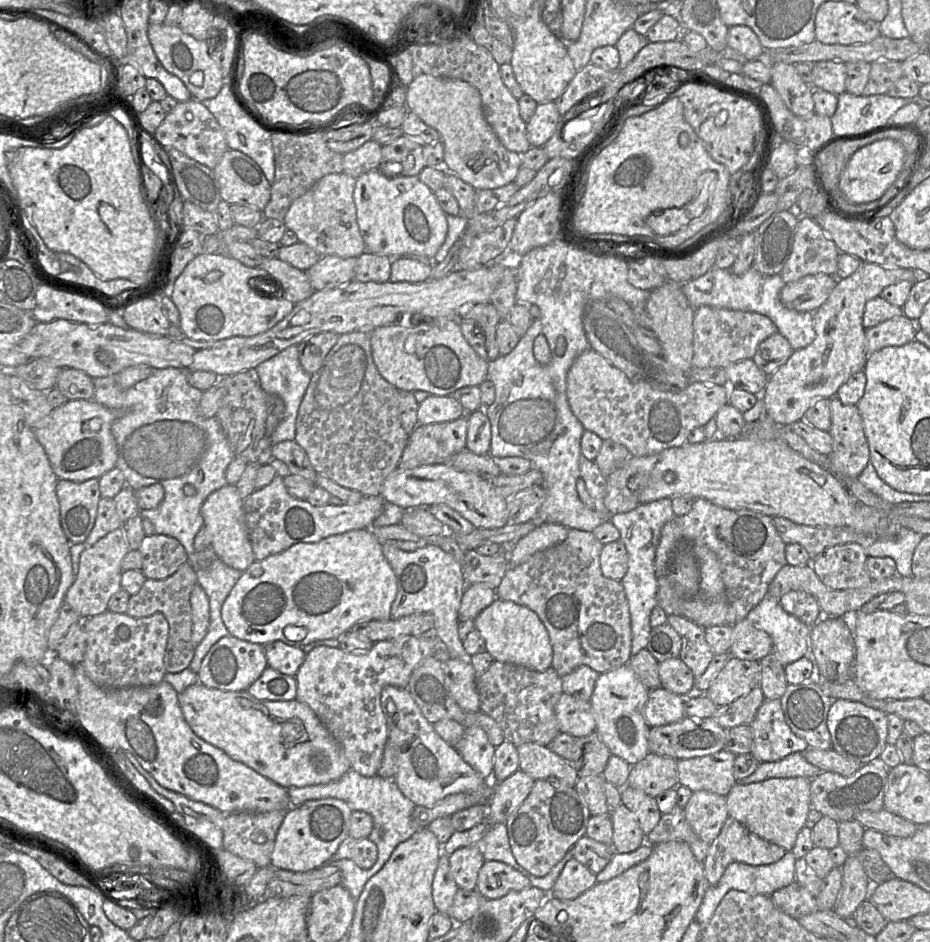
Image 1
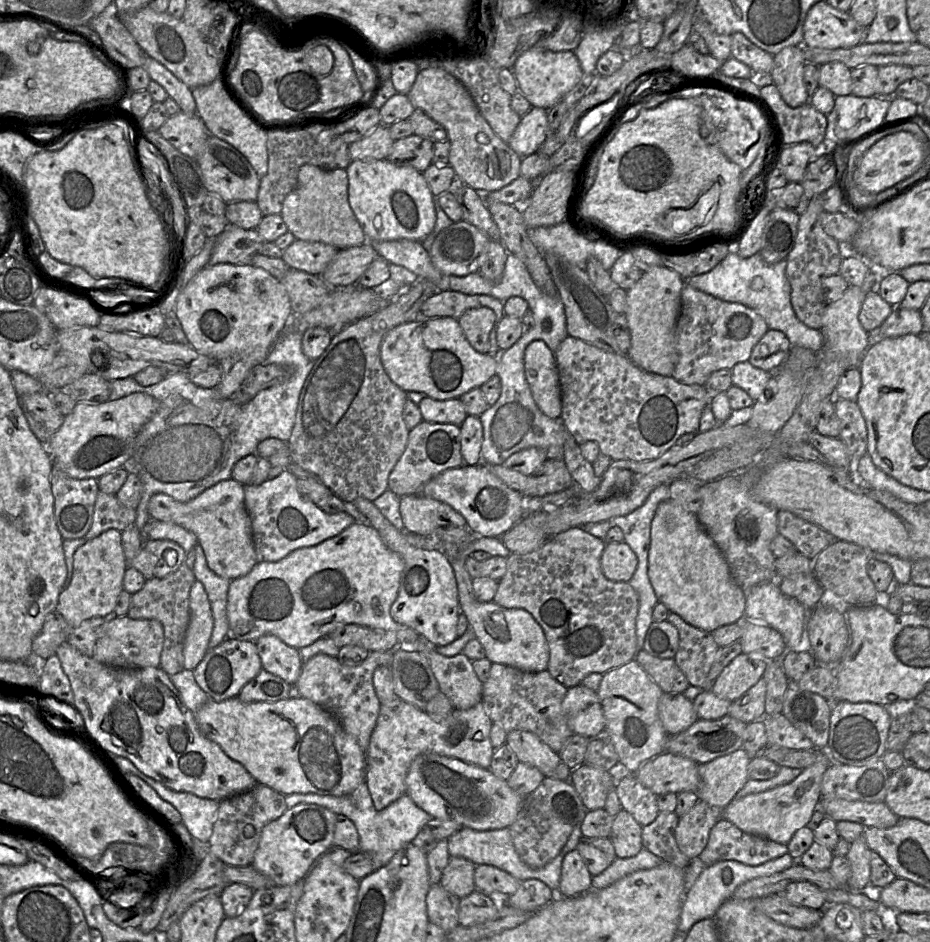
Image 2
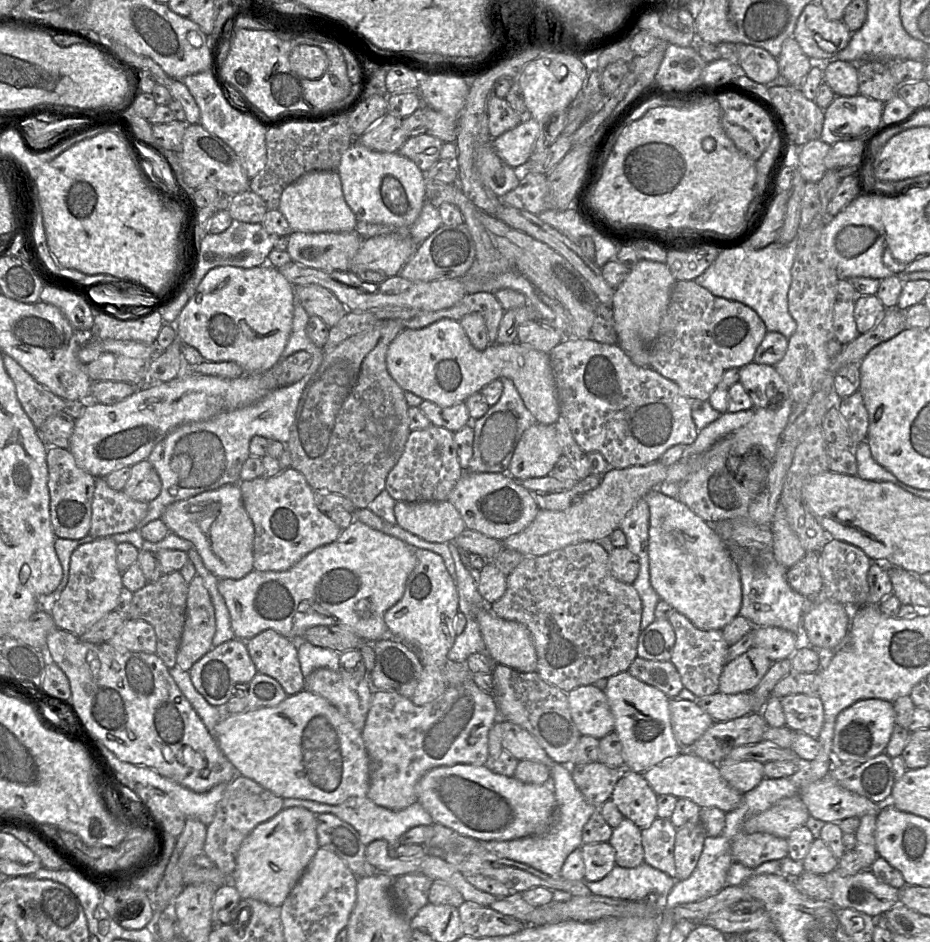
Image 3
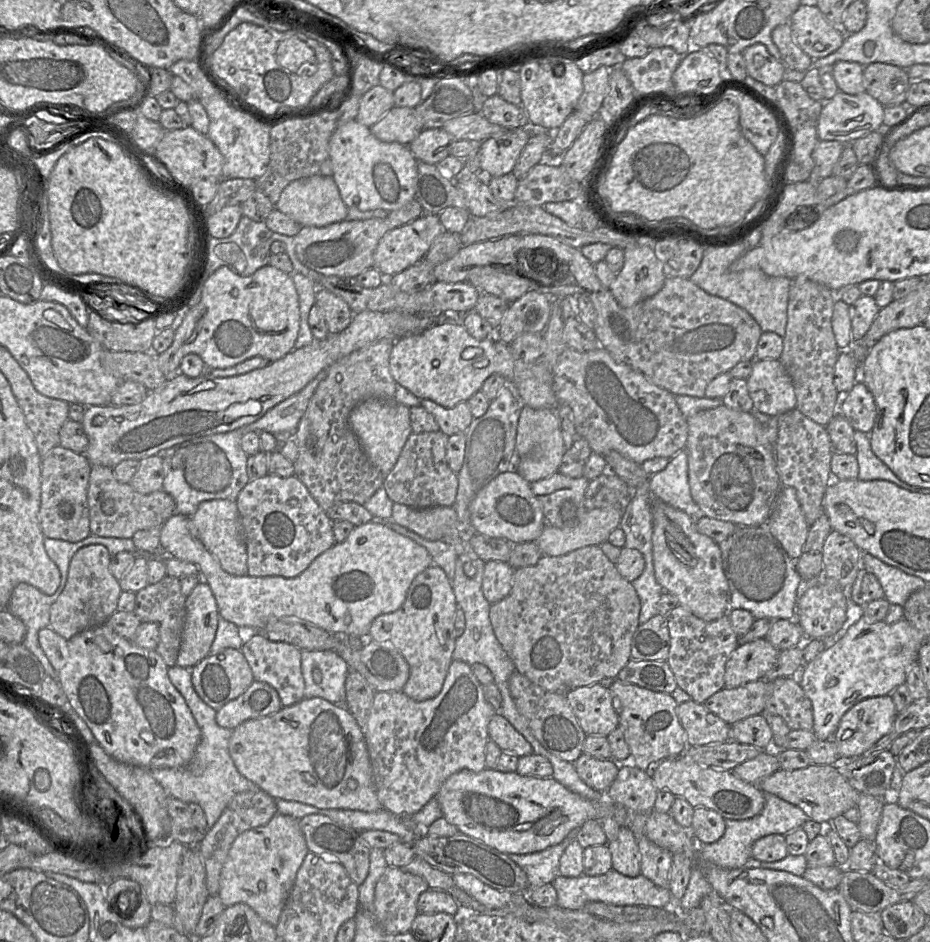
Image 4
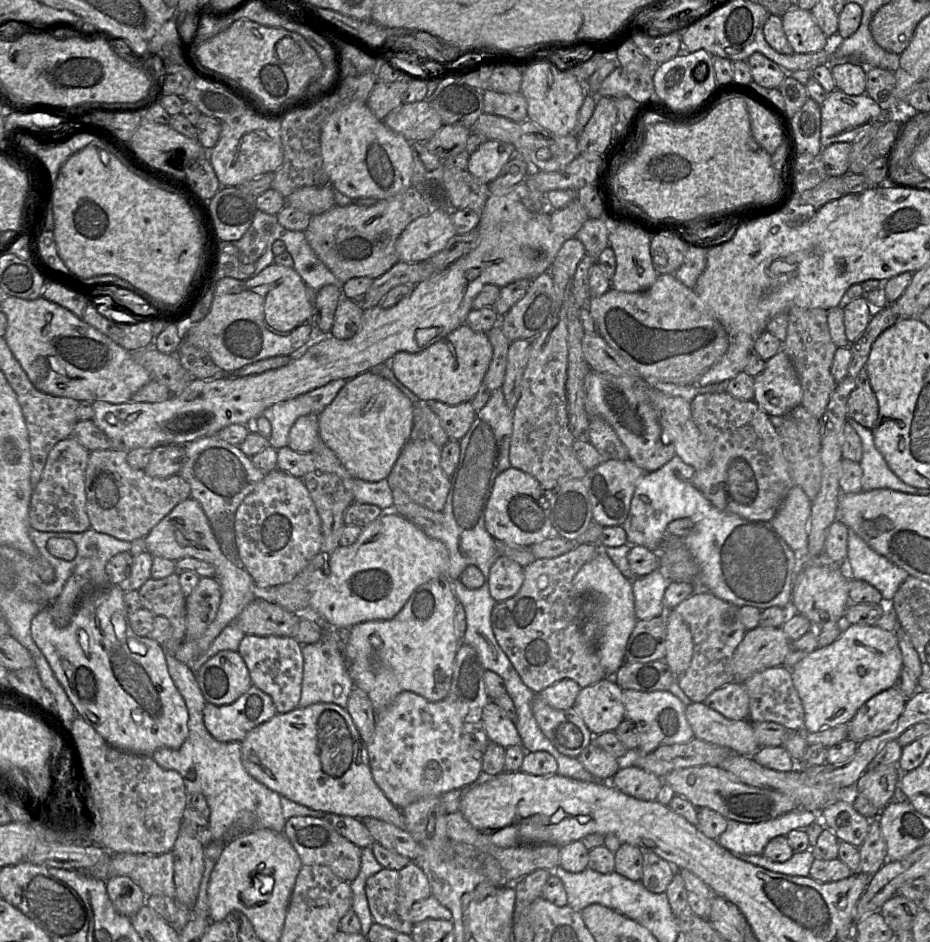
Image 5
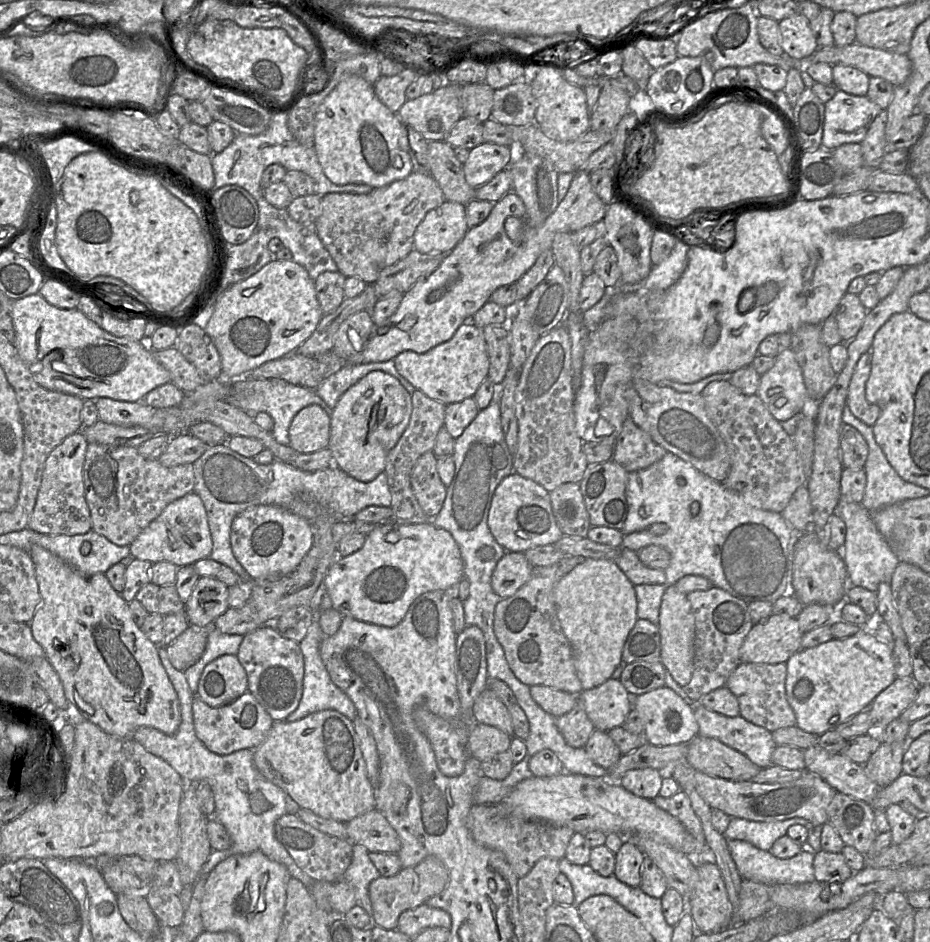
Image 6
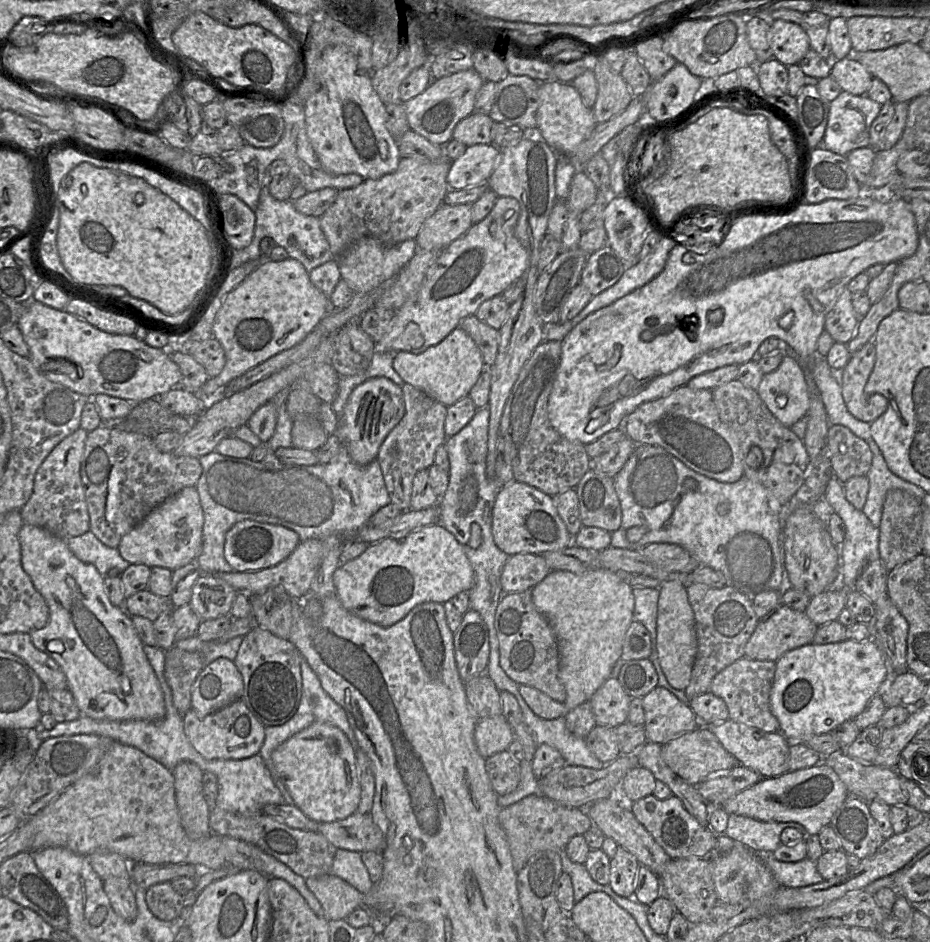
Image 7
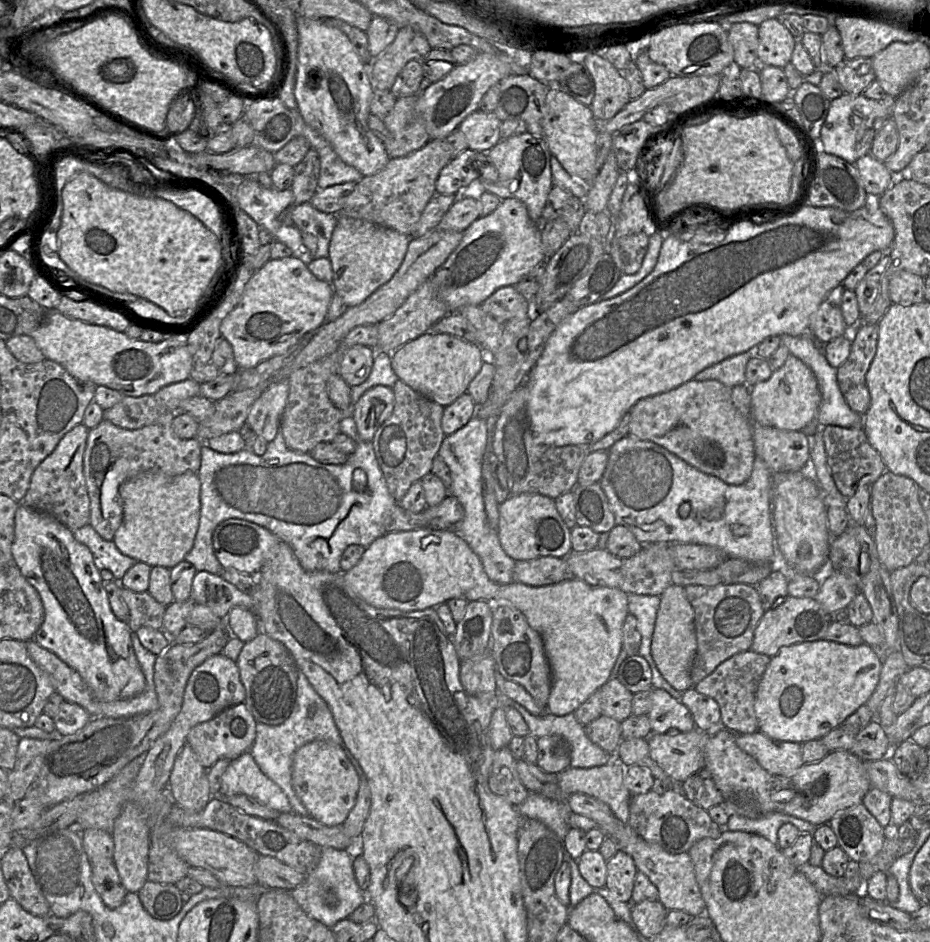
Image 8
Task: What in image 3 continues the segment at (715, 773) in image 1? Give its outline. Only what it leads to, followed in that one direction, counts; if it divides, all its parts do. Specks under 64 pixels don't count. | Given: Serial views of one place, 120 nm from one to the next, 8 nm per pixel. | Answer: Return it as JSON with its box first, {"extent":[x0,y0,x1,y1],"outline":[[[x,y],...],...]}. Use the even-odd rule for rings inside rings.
{"extent":[717,760,765,794],"outline":[[[722,760],[717,765],[723,779],[741,794],[752,790],[765,778],[764,764],[759,761]]]}

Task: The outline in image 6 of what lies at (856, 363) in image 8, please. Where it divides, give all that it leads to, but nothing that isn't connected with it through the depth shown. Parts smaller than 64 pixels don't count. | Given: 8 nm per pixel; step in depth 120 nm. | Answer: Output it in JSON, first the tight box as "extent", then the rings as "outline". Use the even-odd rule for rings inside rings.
{"extent":[846,352,881,426],"outline":[[[865,352],[859,358],[851,377],[846,405],[852,414],[869,426],[873,426],[880,416],[881,409],[871,404],[865,397],[865,386],[871,371],[871,352]]]}

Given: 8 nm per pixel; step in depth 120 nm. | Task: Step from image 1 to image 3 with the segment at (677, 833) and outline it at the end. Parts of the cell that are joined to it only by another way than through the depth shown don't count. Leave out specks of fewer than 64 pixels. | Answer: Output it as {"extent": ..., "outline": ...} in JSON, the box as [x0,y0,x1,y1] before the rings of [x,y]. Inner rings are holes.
{"extent":[641,818,677,880],"outline":[[[656,818],[649,827],[641,830],[644,862],[666,873],[674,880],[674,842],[677,829],[669,819]]]}

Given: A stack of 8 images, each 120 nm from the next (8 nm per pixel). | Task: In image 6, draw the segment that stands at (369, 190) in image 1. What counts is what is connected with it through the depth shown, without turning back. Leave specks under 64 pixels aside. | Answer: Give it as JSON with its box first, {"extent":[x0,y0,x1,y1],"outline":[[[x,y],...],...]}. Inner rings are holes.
{"extent":[313,75,412,188],"outline":[[[358,75],[343,77],[318,107],[313,147],[325,176],[337,185],[353,183],[379,188],[412,173],[407,127],[377,98],[373,85]]]}

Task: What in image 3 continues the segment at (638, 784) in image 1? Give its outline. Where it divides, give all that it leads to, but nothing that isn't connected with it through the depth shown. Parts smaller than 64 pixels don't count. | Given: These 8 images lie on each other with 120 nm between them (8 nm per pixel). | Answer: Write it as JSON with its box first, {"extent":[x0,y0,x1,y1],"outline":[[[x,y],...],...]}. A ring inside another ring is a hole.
{"extent":[641,753,743,813],"outline":[[[679,753],[641,774],[657,795],[670,794],[676,798],[688,798],[700,807],[716,807],[727,813],[736,809],[743,799],[743,794],[723,779],[717,764],[708,762],[692,753]]]}

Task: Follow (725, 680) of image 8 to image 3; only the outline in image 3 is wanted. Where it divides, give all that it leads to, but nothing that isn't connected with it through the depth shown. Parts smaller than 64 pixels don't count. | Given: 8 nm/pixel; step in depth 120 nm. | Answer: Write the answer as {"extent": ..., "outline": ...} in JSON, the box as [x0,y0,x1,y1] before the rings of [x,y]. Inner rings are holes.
{"extent":[781,694,824,739],"outline":[[[789,694],[783,696],[781,705],[785,726],[817,739],[824,722],[824,709],[818,696]]]}

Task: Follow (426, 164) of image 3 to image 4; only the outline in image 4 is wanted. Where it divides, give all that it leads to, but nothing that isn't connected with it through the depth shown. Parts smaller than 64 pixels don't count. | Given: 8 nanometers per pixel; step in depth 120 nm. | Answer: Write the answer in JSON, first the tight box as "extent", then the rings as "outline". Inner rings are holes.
{"extent":[408,128,455,165],"outline":[[[443,128],[423,129],[408,148],[418,162],[436,165],[450,155],[450,146],[455,140]]]}

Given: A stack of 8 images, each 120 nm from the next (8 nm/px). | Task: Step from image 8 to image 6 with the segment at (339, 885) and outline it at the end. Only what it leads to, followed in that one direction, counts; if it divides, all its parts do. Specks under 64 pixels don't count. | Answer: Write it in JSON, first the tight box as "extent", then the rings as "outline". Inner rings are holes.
{"extent":[343,845,379,921],"outline":[[[353,845],[352,861],[343,879],[353,887],[357,906],[362,907],[372,921],[373,908],[369,897],[369,885],[379,876],[379,871],[369,858],[369,851],[363,845]]]}

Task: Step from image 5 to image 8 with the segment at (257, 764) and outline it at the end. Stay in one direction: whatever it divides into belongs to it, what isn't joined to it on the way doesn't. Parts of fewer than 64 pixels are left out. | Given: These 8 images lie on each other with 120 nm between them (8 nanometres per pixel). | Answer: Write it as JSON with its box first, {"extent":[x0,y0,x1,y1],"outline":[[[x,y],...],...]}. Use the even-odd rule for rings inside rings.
{"extent":[293,740,359,825],"outline":[[[318,740],[307,743],[293,755],[293,789],[309,816],[323,825],[342,825],[355,805],[359,781],[343,747],[331,741]]]}

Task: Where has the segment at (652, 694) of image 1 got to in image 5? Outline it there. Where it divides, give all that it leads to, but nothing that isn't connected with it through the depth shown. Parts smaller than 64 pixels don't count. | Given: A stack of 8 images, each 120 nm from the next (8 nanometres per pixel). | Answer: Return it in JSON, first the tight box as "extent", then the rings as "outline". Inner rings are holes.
{"extent":[685,702,760,756],"outline":[[[703,702],[687,705],[685,716],[694,737],[699,740],[727,747],[743,756],[753,756],[760,748],[748,719],[727,719]]]}

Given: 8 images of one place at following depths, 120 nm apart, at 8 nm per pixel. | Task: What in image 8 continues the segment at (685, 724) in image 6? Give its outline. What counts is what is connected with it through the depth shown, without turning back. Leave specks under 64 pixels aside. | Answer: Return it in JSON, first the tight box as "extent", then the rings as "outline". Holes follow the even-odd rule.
{"extent":[647,689,696,733],"outline":[[[652,689],[652,705],[647,715],[652,733],[682,733],[696,728],[690,710],[664,689]]]}

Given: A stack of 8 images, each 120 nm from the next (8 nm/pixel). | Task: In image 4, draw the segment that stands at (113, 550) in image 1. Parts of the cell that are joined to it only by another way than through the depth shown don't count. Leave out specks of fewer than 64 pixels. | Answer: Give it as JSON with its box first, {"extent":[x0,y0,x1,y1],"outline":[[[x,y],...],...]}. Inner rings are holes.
{"extent":[50,544,122,639],"outline":[[[101,544],[79,549],[70,561],[66,586],[50,608],[50,626],[57,634],[70,639],[79,632],[105,623],[117,610],[122,592],[119,581],[110,571],[112,556]]]}

